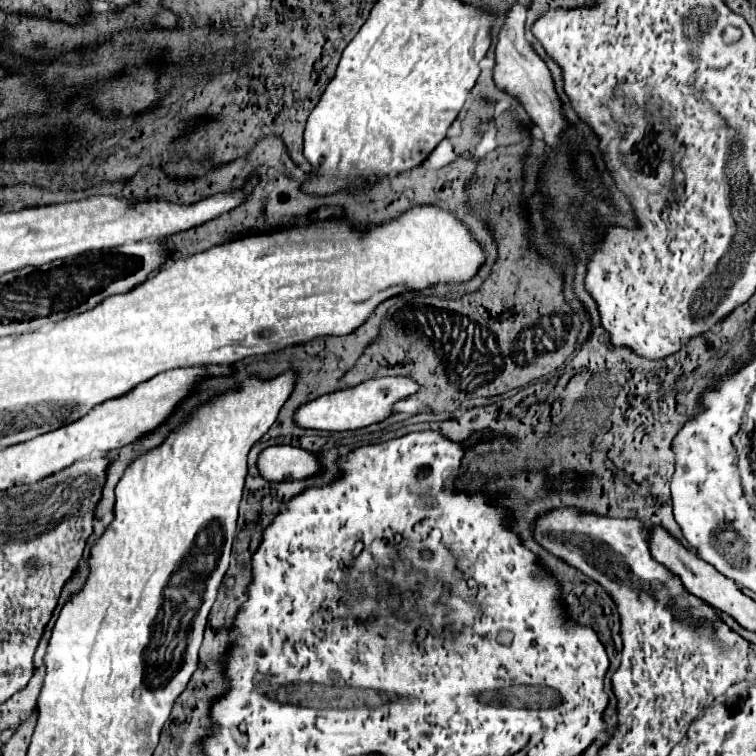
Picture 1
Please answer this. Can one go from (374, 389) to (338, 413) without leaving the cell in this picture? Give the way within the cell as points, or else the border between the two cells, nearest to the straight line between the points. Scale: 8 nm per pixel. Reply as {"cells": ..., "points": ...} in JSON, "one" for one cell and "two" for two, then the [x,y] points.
{"cells":"one","points":[[354,398]]}

